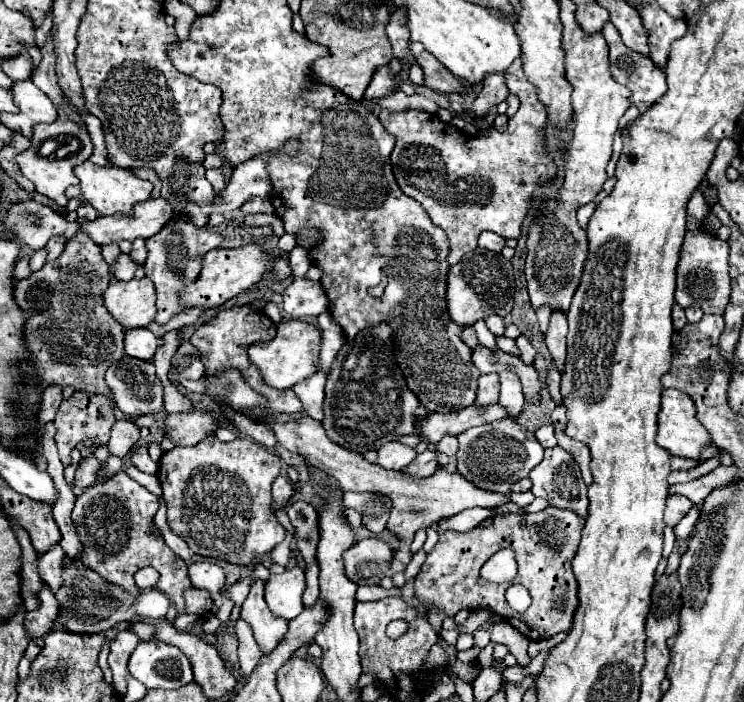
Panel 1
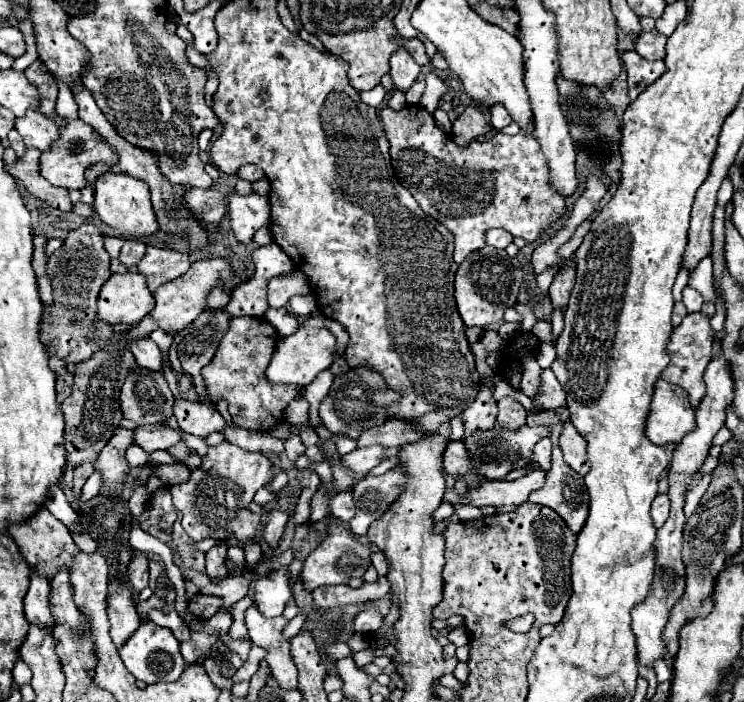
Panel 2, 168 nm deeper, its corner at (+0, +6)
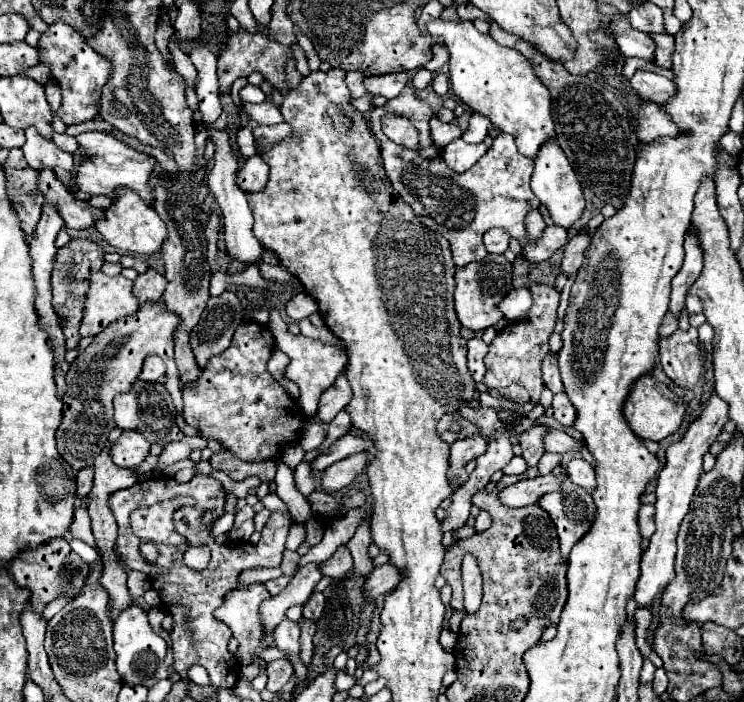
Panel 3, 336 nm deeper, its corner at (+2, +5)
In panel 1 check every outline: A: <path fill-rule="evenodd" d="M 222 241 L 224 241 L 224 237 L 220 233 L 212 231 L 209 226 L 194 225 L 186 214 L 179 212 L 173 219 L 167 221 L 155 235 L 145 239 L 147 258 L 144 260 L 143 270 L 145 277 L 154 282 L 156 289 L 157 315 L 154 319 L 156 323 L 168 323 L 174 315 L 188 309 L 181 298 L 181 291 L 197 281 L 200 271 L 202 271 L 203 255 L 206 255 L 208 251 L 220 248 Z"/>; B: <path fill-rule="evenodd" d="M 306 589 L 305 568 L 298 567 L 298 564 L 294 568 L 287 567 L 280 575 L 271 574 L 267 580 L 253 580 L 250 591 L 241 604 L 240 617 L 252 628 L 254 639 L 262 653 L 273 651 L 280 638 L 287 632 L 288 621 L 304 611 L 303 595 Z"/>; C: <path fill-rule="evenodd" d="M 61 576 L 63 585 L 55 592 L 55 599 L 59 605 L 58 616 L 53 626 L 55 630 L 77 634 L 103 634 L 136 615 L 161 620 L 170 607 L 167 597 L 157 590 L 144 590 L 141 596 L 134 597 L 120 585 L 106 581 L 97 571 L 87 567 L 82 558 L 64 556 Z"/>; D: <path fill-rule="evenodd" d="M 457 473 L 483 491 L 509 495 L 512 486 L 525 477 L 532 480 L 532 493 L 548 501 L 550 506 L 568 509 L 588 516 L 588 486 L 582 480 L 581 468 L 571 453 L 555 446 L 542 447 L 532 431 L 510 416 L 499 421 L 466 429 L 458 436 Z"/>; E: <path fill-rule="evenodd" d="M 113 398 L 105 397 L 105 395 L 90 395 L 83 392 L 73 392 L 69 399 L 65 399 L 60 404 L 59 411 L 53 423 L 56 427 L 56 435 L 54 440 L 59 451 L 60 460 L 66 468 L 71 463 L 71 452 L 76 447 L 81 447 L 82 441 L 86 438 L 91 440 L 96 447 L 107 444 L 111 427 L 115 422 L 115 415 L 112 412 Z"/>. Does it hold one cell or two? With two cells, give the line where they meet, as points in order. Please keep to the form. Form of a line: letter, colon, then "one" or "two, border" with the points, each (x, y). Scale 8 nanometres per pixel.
A: one
B: two, border (265, 580), (265, 603), (275, 614), (282, 616), (287, 621)
C: one
D: two, border (545, 448), (542, 458), (529, 471), (529, 476)
E: one

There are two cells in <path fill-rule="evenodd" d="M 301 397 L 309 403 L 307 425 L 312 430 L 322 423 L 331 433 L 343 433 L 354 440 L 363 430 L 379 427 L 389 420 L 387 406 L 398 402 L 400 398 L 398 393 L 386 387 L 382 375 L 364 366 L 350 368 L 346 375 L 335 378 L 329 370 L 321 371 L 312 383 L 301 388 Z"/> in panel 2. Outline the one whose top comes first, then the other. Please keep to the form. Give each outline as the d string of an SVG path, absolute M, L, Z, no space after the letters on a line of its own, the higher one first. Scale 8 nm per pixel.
M364 366L350 368L346 375L333 378L333 385L320 405L319 417L331 433L343 433L350 439L357 440L363 430L379 427L389 420L387 406L398 402L399 398L398 393L386 387L382 375L365 369Z
M324 370L317 375L312 383L301 388L301 397L304 397L306 402L309 403L307 425L309 425L312 430L316 430L316 427L322 423L319 417L319 408L322 401L327 397L327 393L332 385L332 373L330 373L329 370Z

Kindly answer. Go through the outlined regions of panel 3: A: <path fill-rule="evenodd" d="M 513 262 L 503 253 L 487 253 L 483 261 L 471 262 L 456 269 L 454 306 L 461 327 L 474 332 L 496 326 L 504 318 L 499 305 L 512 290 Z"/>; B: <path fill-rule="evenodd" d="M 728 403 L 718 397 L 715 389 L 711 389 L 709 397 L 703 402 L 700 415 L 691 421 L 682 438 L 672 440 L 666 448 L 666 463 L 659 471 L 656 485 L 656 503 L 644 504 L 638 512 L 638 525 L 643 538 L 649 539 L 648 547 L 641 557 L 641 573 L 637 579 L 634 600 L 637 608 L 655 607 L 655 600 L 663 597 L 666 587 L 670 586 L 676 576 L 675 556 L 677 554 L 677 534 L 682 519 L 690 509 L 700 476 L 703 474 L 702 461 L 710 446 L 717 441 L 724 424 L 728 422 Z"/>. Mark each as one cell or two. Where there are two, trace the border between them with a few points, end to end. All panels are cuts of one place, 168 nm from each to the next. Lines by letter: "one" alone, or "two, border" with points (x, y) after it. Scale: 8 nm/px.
A: one
B: two, border (653, 505), (655, 528), (649, 538)

